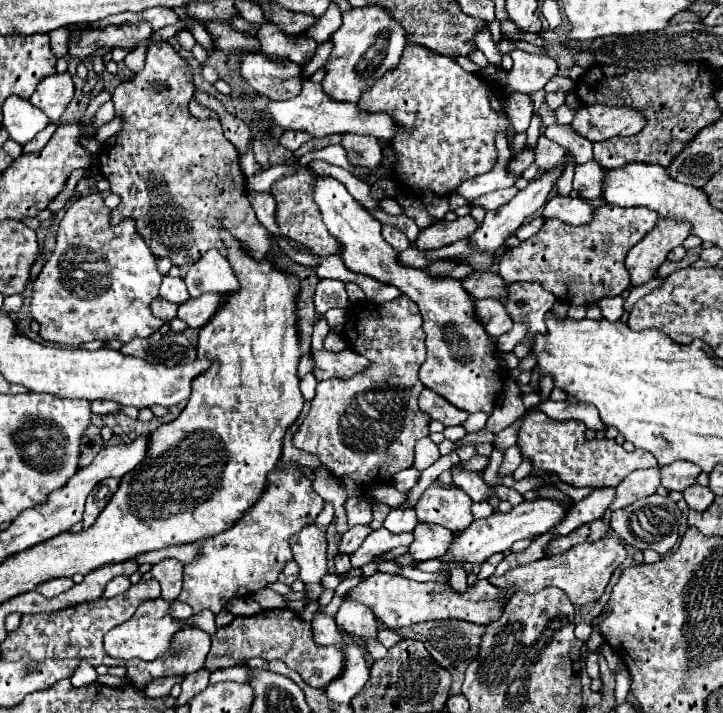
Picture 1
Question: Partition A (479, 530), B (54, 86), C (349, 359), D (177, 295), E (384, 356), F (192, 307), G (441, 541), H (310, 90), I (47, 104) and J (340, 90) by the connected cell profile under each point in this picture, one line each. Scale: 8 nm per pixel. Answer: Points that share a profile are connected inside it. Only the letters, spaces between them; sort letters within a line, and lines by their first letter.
A
B I
C
D
E
F
G
H
J

